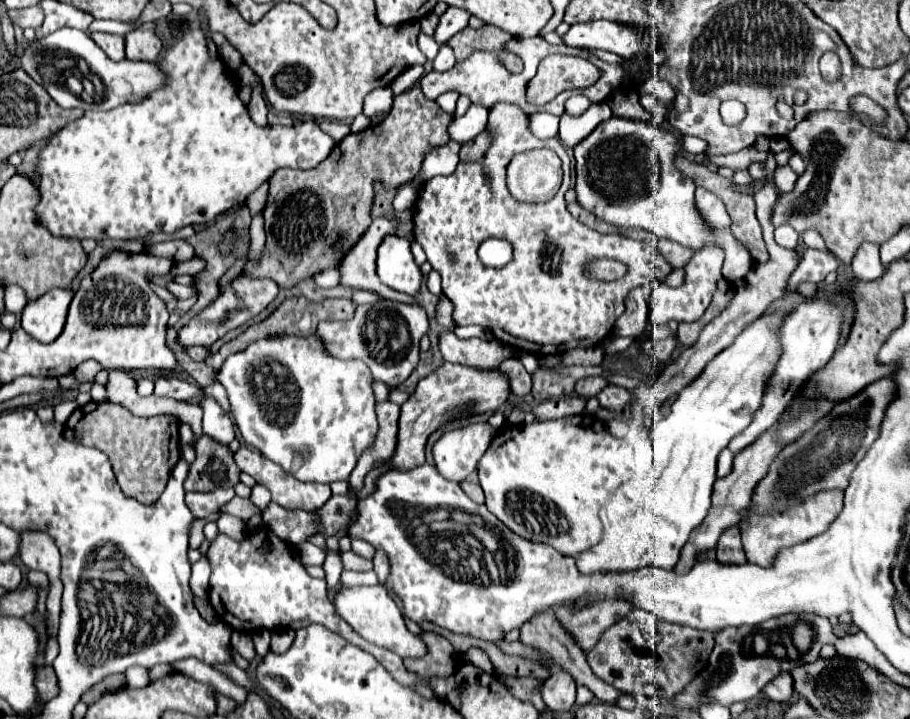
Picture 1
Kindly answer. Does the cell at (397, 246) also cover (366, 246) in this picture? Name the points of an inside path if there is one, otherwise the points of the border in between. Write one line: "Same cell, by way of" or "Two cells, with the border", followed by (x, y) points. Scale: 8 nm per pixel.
Two cells, with the border (395, 234), (387, 235), (377, 249), (376, 274), (381, 283), (384, 283), (387, 287), (414, 296)

